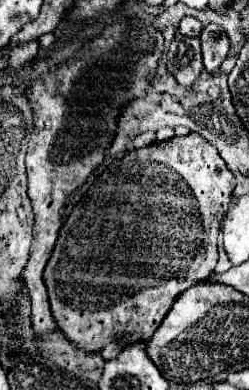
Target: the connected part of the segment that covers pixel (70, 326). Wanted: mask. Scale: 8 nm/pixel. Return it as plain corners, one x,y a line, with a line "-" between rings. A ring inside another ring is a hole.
197,134
175,136
131,150
109,164
61,226
59,240
43,274
51,312
63,334
87,352
103,350
119,338
131,342
149,340
175,298
215,270
217,234
233,188
233,172
229,172
213,144

